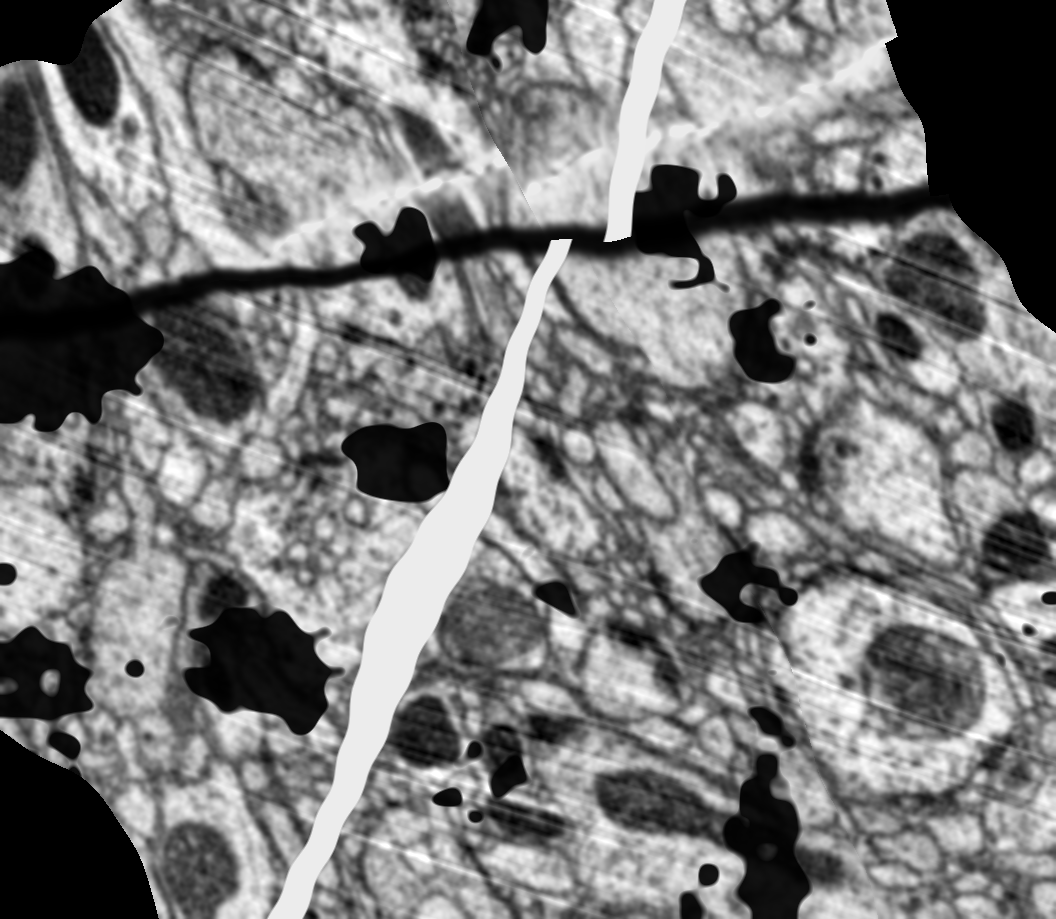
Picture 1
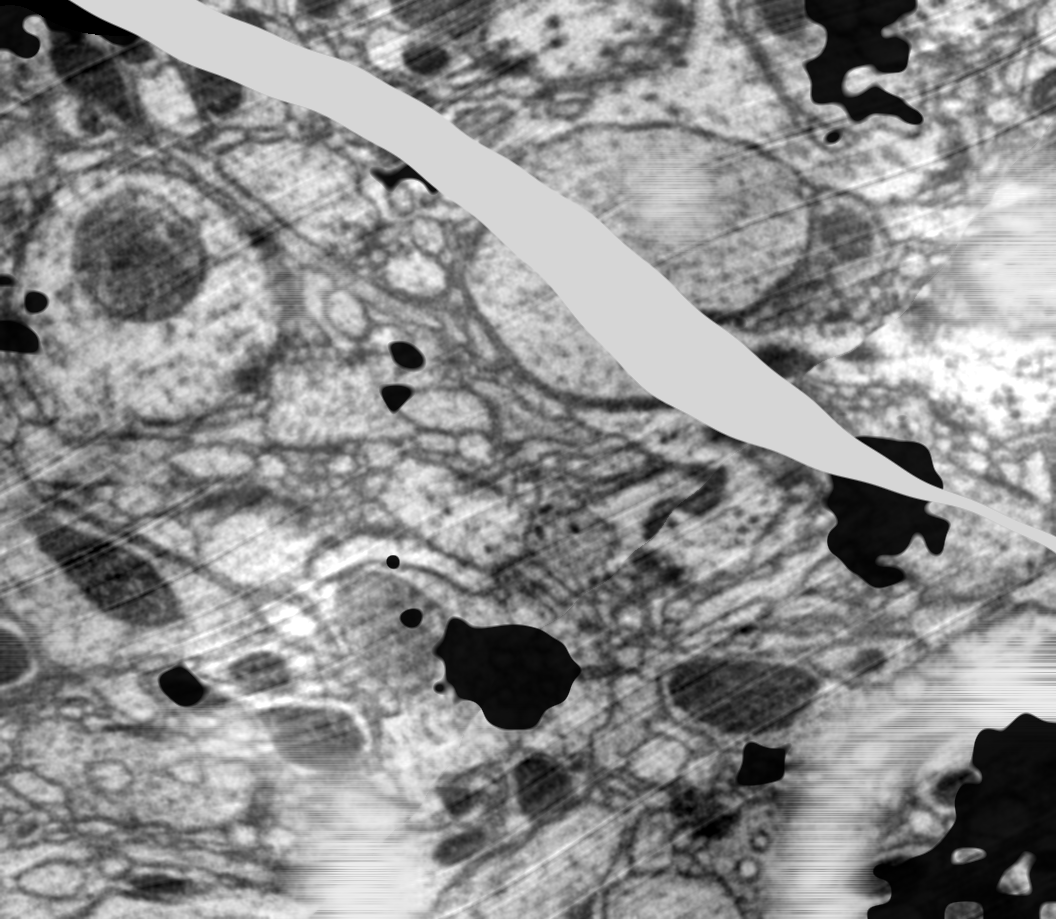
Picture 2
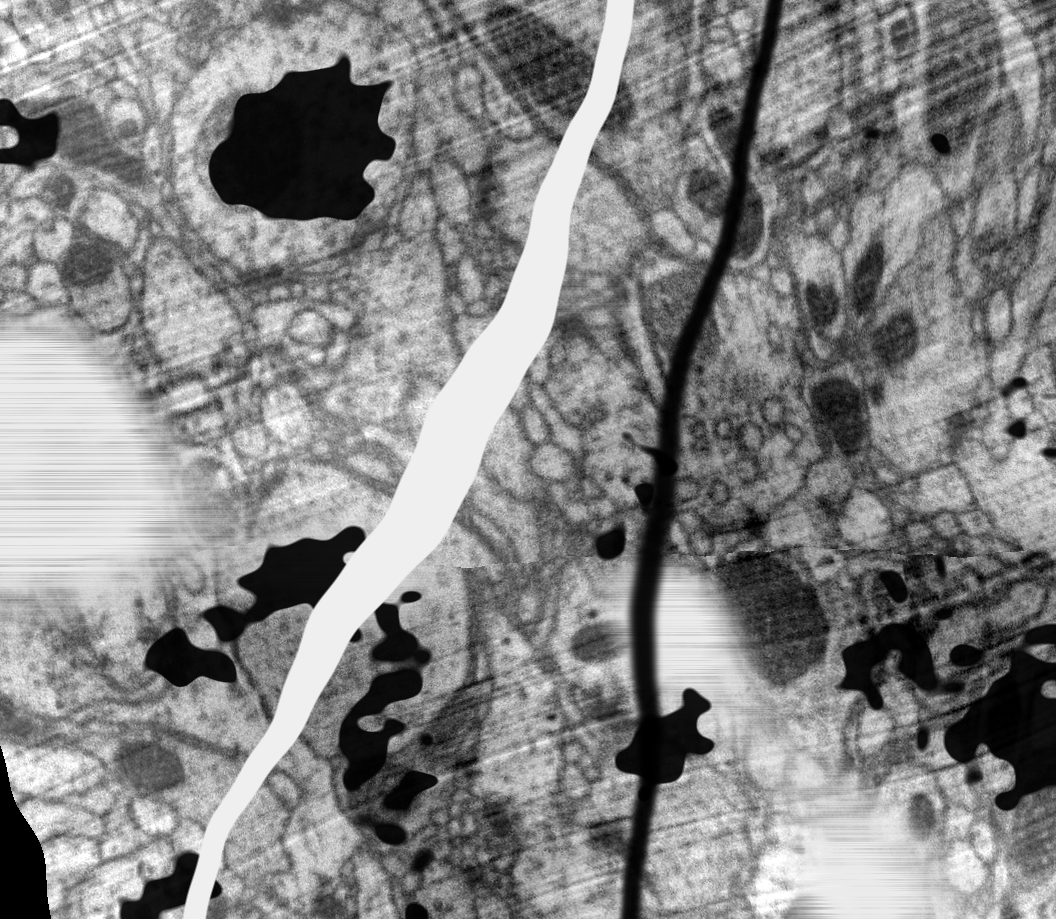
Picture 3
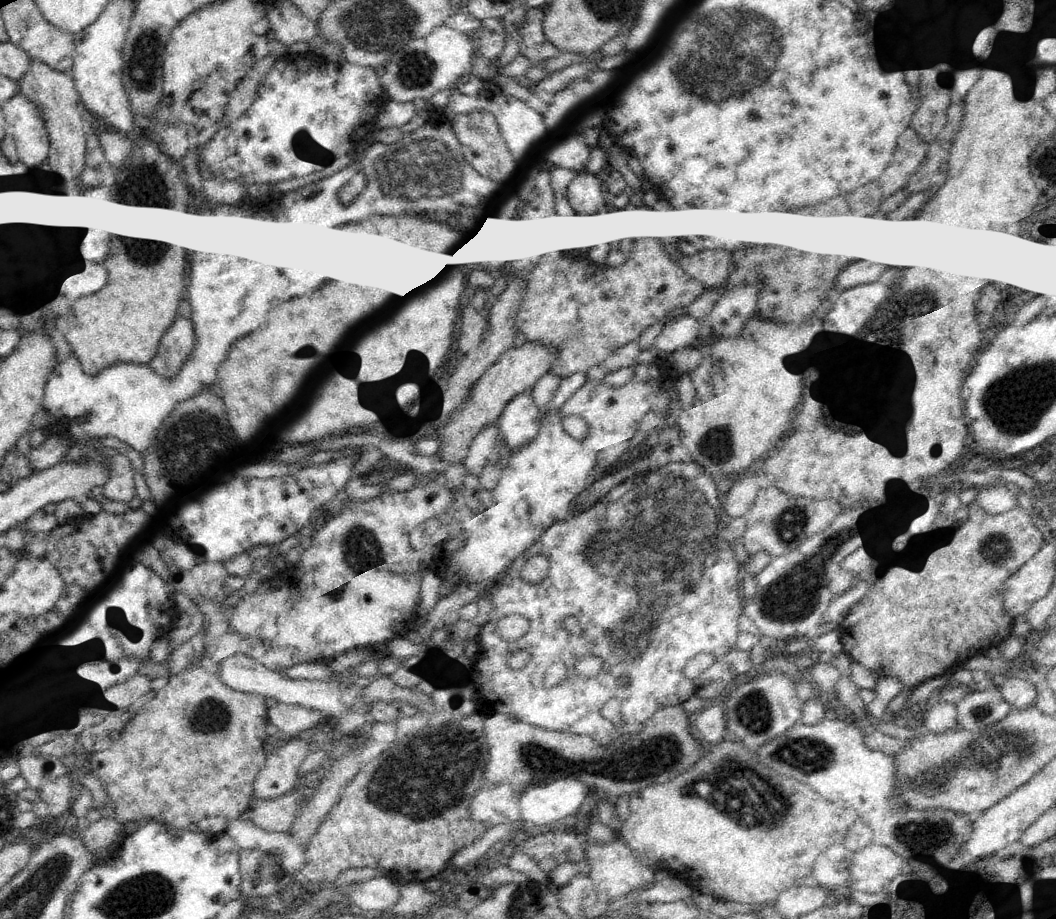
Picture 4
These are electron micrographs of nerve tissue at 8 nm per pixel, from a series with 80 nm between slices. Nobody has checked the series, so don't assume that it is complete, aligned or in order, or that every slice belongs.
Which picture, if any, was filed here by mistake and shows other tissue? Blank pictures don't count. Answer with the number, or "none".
none

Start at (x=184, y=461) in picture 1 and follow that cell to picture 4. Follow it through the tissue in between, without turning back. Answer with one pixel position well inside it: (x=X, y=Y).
(x=544, y=804)

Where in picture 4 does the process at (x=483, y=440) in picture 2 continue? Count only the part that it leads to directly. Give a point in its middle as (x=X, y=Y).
(x=519, y=422)

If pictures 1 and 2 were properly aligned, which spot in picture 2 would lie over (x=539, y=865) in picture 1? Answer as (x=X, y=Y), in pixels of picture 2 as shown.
(x=110, y=683)

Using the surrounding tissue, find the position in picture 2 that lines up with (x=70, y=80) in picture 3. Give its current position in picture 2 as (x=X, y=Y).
(x=28, y=68)

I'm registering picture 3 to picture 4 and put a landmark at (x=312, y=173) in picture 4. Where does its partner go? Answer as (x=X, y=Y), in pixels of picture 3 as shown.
(x=167, y=603)

